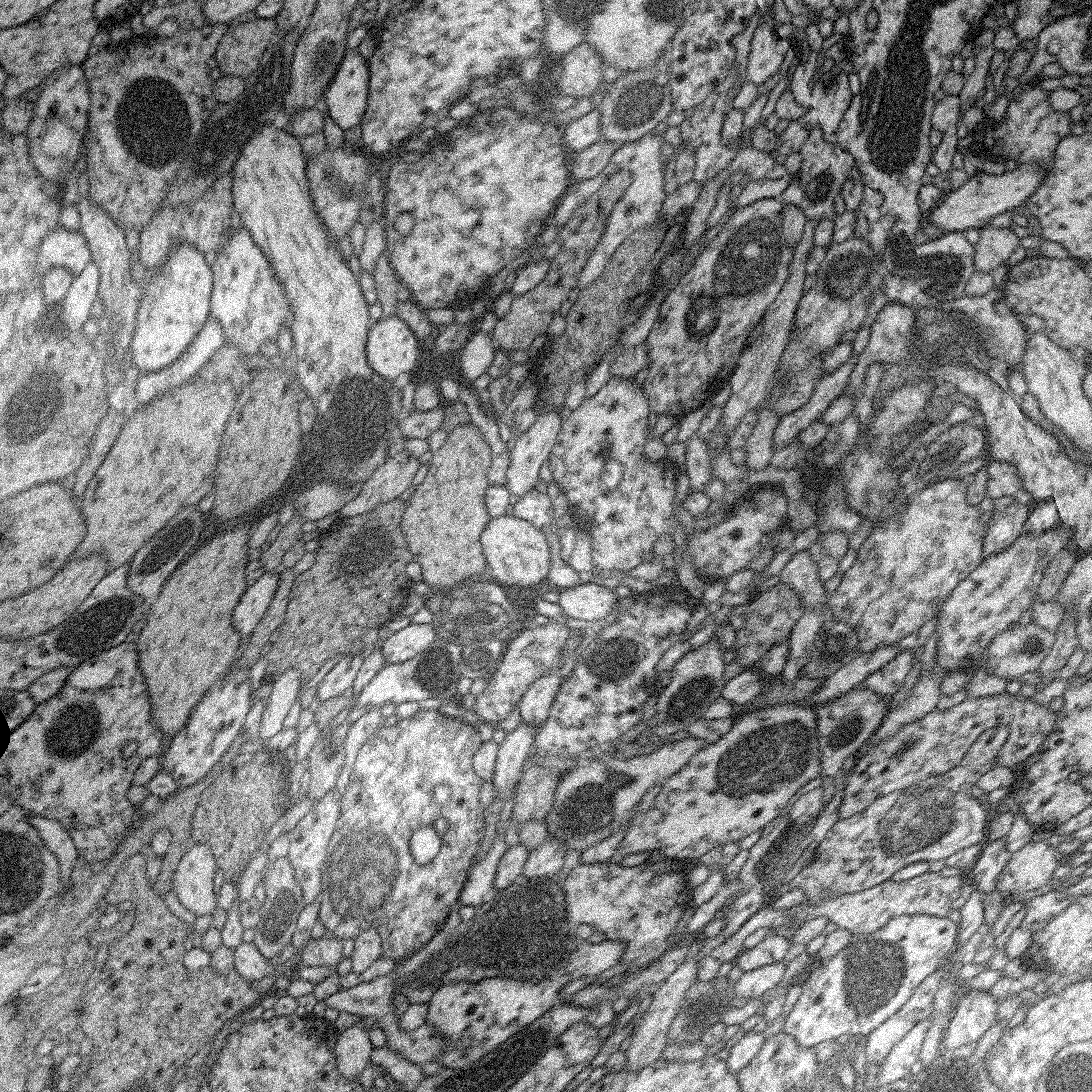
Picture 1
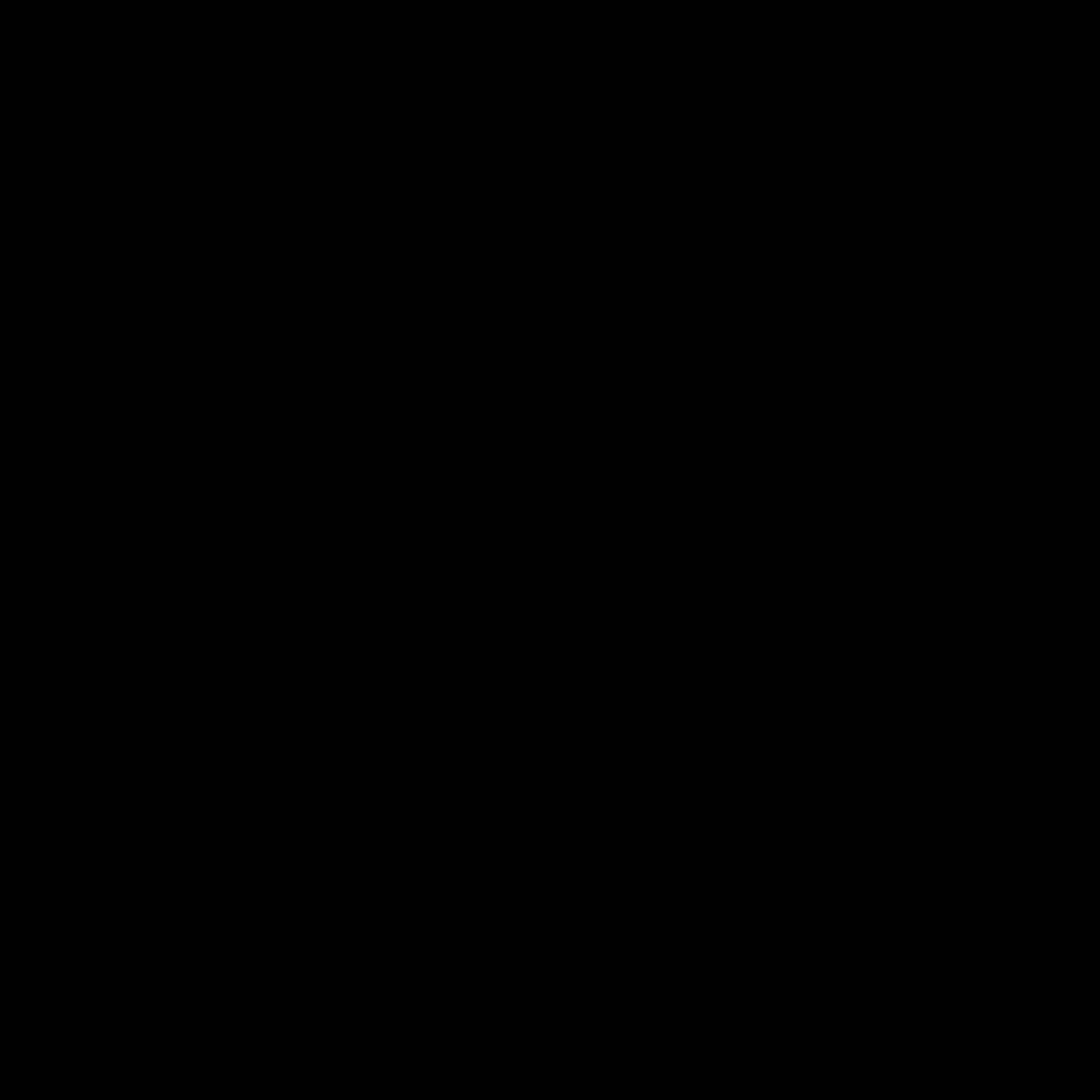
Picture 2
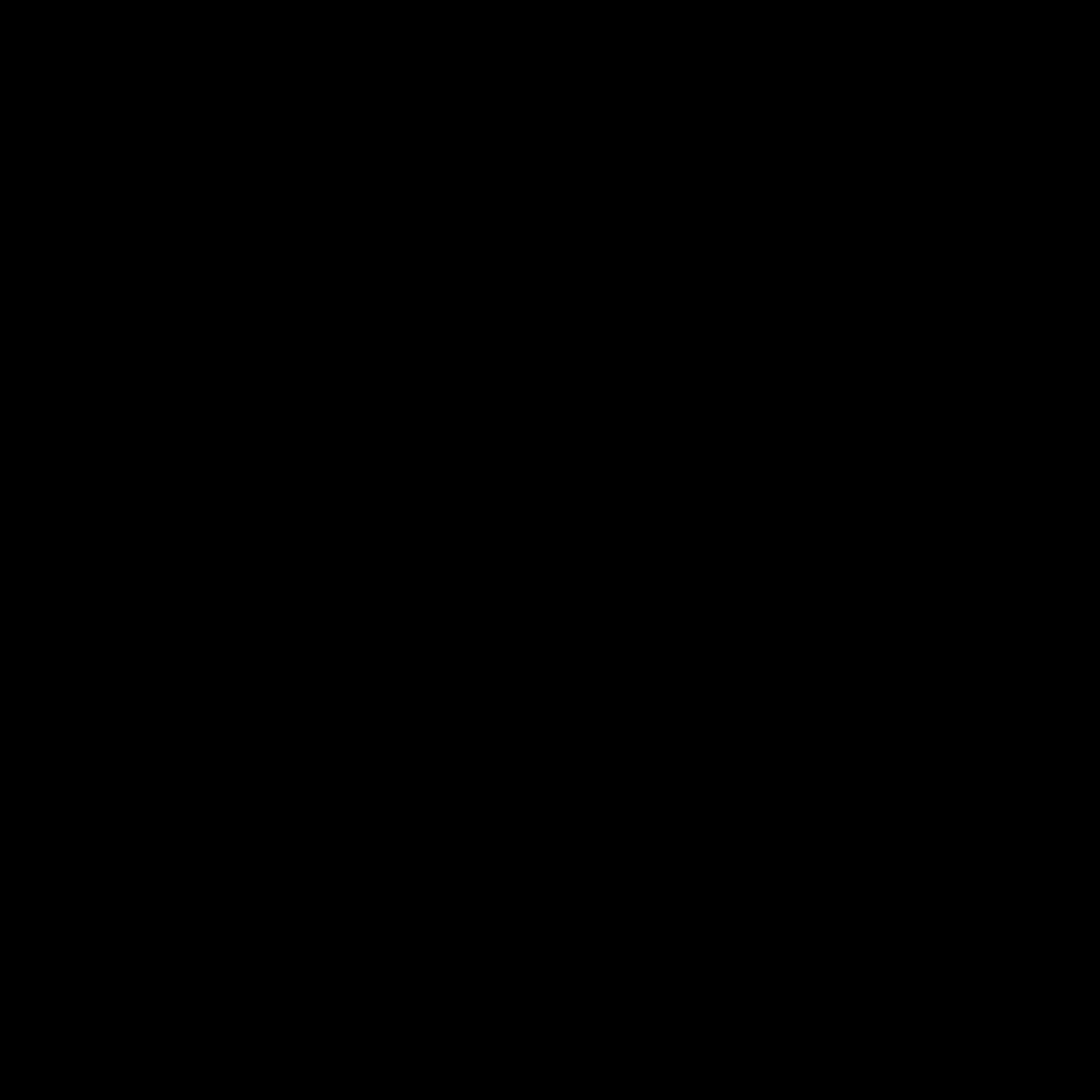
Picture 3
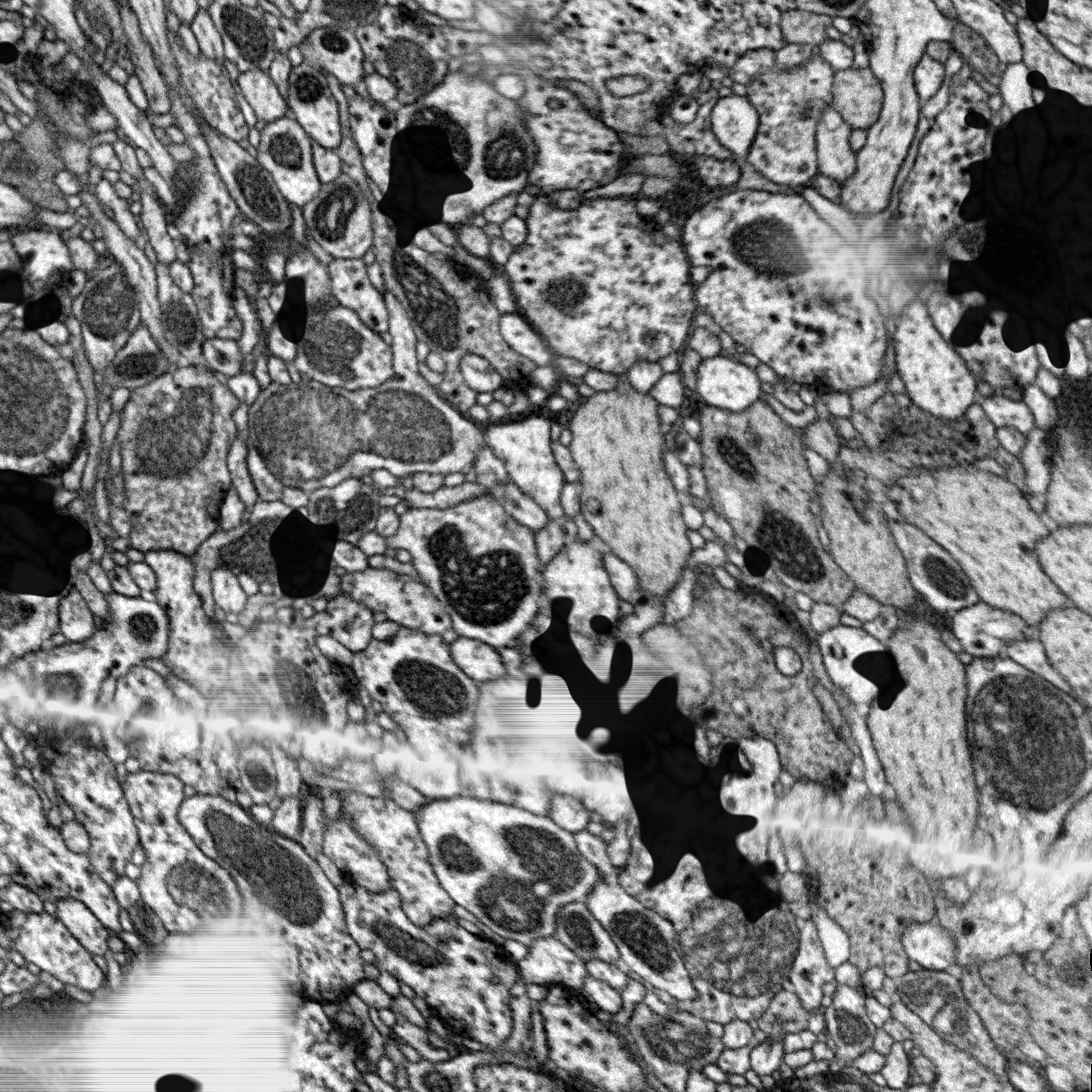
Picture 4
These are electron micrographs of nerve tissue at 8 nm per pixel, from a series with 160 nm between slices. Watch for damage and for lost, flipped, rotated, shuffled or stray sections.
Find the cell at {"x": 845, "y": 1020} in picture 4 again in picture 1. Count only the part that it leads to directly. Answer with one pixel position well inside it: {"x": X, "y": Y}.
{"x": 283, "y": 898}

